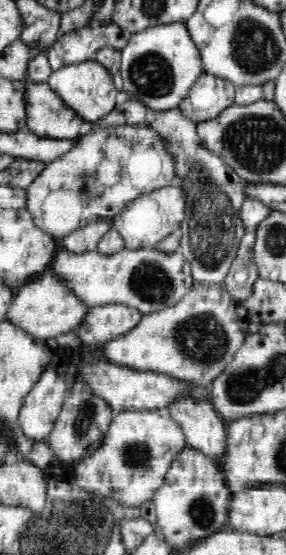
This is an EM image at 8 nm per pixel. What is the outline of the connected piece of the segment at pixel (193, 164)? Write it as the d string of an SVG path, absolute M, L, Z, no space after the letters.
M105 45L98 50L94 59L108 69L109 74L112 75L118 97L110 114L100 119L99 122L87 124L84 132L90 132L106 125L140 124L162 133L164 139L168 141L170 151L176 157L175 183L188 184L188 192L190 192L187 218L179 226L181 231L179 252L189 262L195 283L222 284L232 262L237 258L238 248L245 234L244 222L240 219L240 210L248 197L245 195L244 186L240 185L242 177L238 176L230 166L226 166L222 157L205 147L200 140L198 124L186 118L179 108L154 111L138 103L128 94L128 91L124 90L121 77L121 49Z

